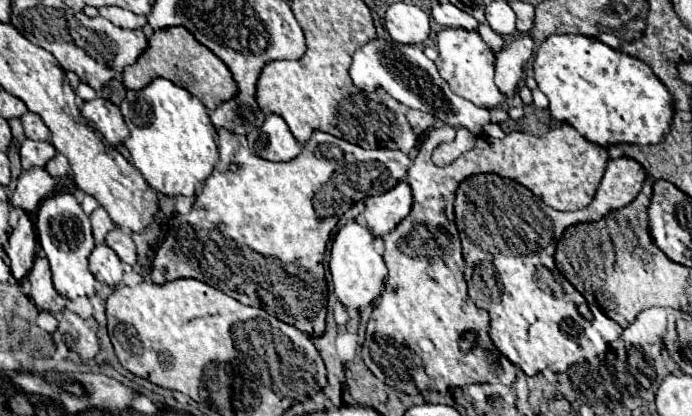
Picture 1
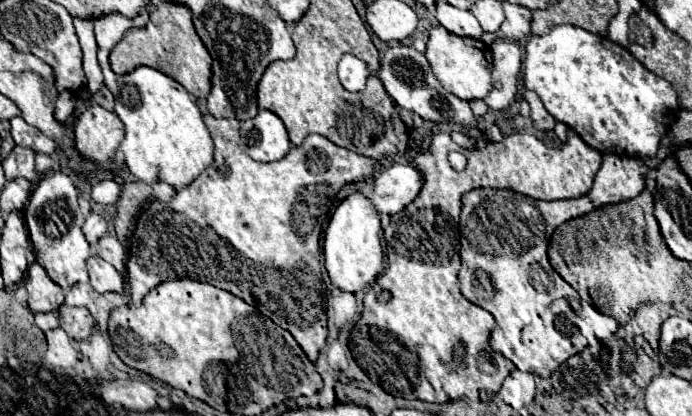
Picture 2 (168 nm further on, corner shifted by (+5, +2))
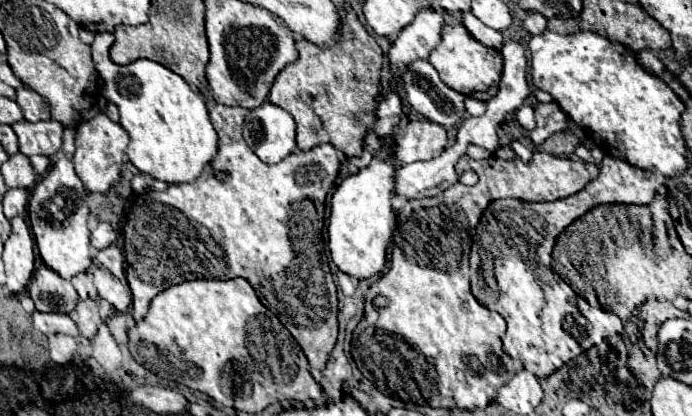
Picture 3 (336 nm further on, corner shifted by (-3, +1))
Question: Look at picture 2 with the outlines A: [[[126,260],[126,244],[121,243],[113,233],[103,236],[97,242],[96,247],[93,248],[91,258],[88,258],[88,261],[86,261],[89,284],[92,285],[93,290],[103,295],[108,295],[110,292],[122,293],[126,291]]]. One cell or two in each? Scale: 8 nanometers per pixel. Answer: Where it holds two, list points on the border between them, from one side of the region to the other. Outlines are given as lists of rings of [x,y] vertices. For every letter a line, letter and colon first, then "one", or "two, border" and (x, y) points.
A: two, border (93, 254), (97, 254), (125, 276)

